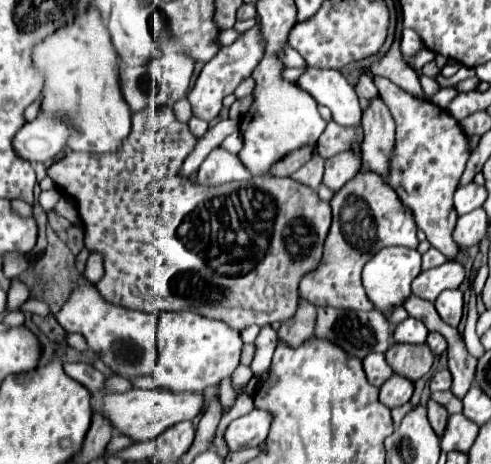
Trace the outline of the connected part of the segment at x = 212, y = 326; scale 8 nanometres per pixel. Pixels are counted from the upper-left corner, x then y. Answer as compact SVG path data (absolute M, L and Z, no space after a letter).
M178 311L178 313L158 313L158 347L164 363L164 389L174 393L202 393L206 387L220 383L224 377L232 375L232 371L240 363L240 347L242 339L236 329L224 325L224 321L200 317L200 313Z

